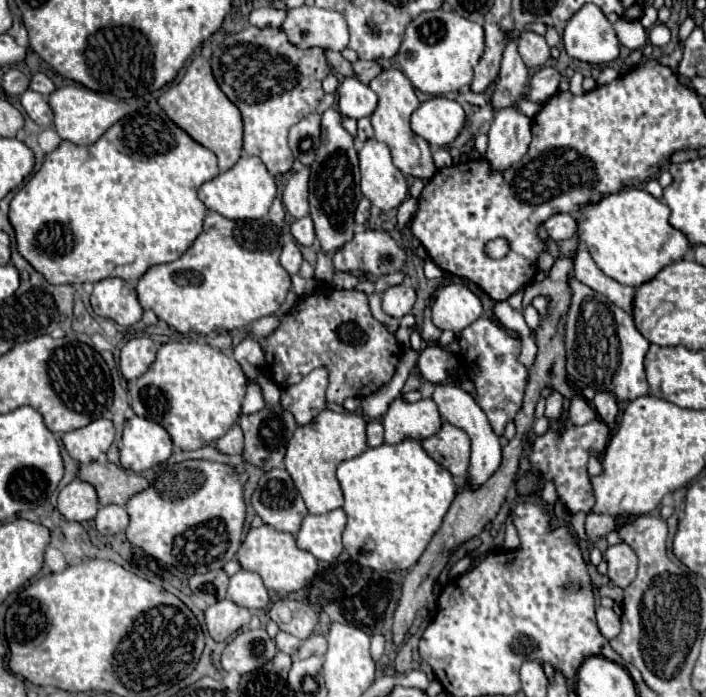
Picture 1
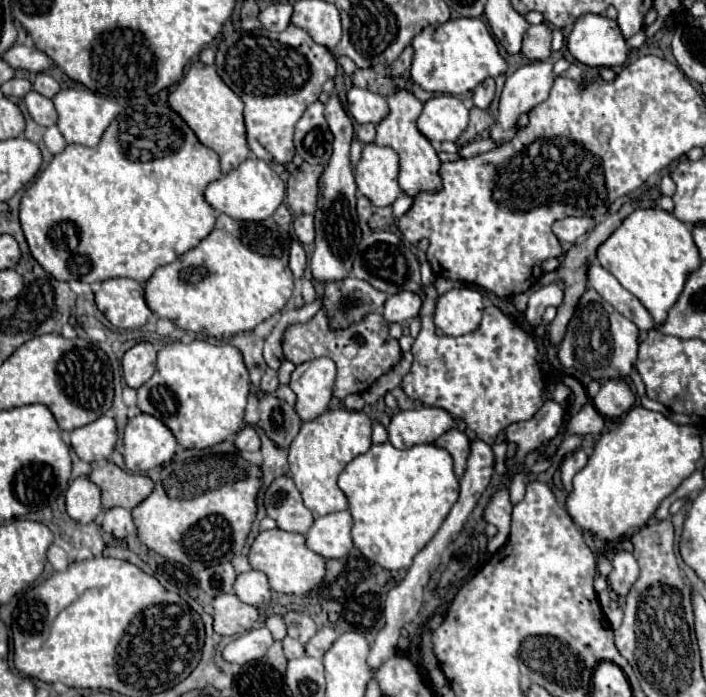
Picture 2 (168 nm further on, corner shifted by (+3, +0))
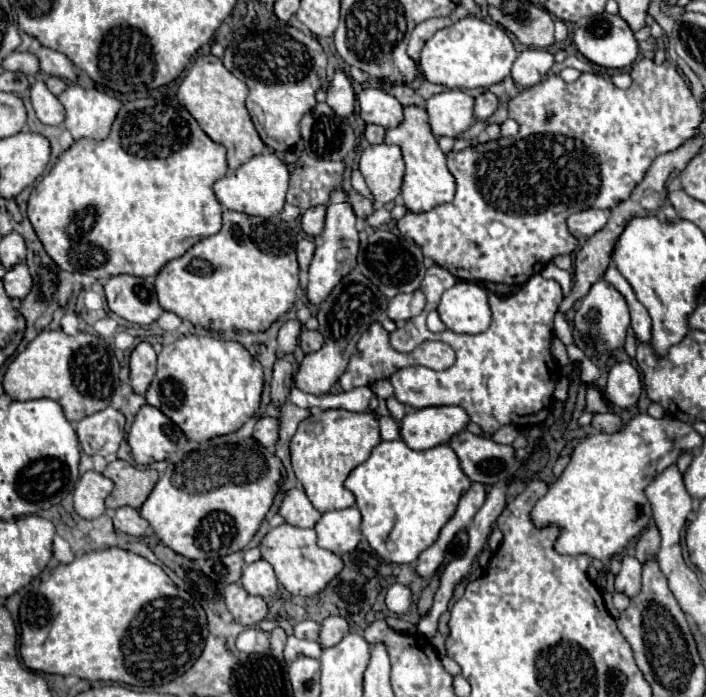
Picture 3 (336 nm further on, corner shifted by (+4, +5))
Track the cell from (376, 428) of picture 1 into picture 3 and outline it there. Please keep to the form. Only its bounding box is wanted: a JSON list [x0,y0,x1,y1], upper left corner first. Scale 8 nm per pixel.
[378,416,400,440]

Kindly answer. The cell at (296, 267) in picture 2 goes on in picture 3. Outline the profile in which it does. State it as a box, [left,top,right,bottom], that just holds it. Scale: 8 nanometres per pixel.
[298,238,316,272]

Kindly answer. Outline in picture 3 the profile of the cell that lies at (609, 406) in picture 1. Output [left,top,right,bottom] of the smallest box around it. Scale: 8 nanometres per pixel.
[604,362,642,408]

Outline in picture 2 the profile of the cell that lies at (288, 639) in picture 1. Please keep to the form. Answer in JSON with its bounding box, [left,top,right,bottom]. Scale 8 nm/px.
[283,637,305,659]

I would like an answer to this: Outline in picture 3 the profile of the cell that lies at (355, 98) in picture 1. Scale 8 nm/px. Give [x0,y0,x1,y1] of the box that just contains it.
[358,88,404,128]

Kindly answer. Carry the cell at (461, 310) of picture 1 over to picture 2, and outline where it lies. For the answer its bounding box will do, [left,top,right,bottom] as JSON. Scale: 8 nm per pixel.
[433,287,483,335]

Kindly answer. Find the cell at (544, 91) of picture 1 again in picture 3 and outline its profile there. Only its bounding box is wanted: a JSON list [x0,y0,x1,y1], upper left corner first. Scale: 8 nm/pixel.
[512,48,554,86]

